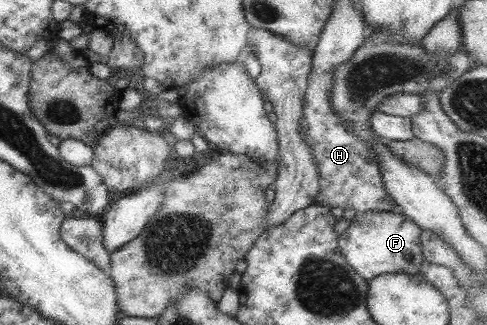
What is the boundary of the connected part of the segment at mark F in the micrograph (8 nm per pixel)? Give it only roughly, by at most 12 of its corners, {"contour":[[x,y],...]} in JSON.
{"contour":[[398,211],[355,215],[337,248],[362,279],[417,274],[421,229]]}

